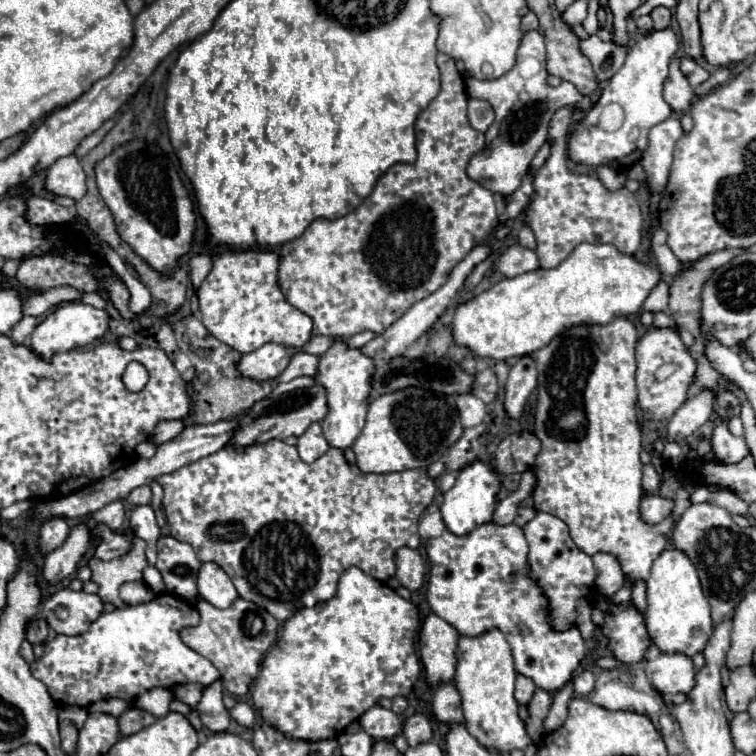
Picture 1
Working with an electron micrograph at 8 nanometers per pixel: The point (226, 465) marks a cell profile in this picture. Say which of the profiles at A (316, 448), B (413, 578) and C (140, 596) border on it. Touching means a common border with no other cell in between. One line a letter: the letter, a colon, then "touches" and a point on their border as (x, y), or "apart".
A: touches (314, 460)
B: touches (395, 553)
C: apart

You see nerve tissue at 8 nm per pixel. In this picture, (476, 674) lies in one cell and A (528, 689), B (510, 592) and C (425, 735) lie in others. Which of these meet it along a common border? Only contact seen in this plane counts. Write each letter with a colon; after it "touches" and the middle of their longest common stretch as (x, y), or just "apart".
A: touches (514, 691)
B: touches (506, 641)
C: apart

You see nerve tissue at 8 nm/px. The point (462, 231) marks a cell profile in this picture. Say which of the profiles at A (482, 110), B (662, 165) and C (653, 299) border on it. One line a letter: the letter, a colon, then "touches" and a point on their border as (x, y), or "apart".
A: touches (469, 120)
B: apart
C: apart

